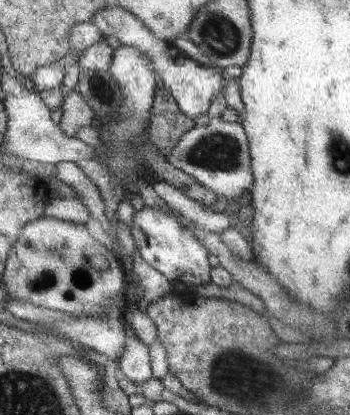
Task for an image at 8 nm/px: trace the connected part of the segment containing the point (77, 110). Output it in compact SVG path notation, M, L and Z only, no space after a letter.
M79 92L62 103L62 117L59 127L67 137L75 137L83 127L89 127L93 120L93 109L87 104Z

